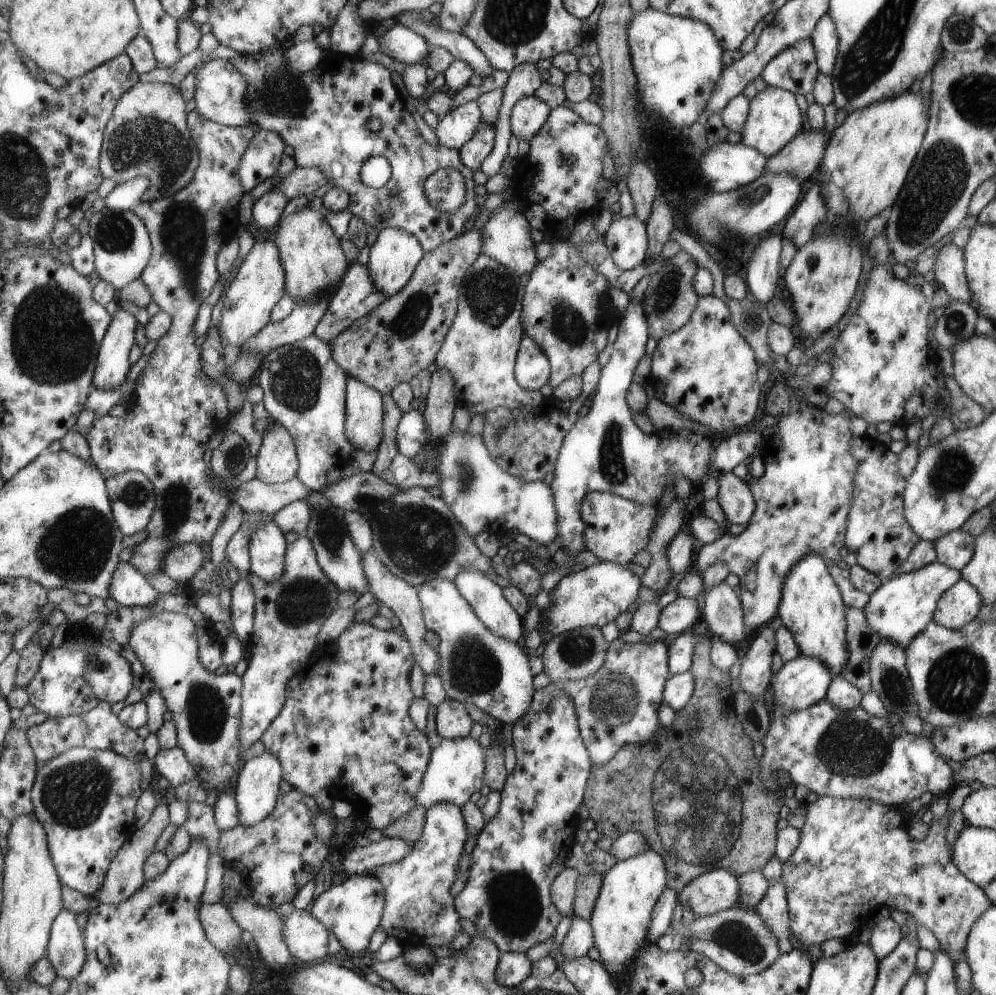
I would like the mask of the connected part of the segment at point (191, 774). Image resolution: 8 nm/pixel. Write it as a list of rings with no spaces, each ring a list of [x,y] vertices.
[[[181,746],[161,748],[155,757],[154,765],[158,774],[171,783],[171,787],[177,788],[191,780],[198,780],[197,770]]]

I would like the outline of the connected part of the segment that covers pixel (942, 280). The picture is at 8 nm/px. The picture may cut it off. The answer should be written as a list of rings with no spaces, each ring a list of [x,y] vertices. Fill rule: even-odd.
[[[953,243],[945,244],[937,252],[932,271],[950,300],[970,303],[974,299],[965,274],[963,252]]]

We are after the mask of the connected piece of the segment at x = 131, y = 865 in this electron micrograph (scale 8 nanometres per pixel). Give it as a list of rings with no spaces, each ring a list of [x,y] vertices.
[[[164,799],[158,801],[156,809],[152,813],[150,820],[140,829],[132,830],[131,835],[127,838],[127,843],[123,844],[123,849],[118,853],[111,864],[110,871],[107,874],[106,883],[98,892],[95,892],[94,897],[100,903],[120,904],[125,900],[134,896],[146,884],[145,862],[147,858],[156,852],[156,843],[159,838],[170,827],[169,823],[169,806]]]

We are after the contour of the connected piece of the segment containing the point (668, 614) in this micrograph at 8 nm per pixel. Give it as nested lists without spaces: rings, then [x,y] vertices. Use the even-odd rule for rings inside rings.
[[[675,598],[659,612],[657,627],[670,638],[692,629],[699,616],[698,604],[697,598]]]

